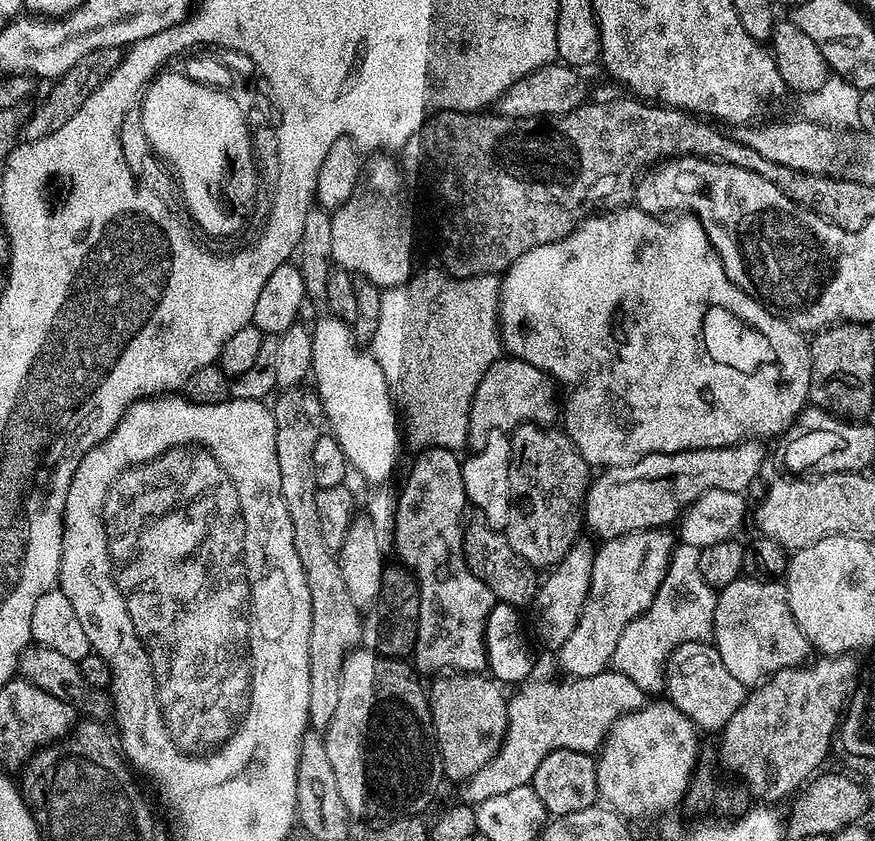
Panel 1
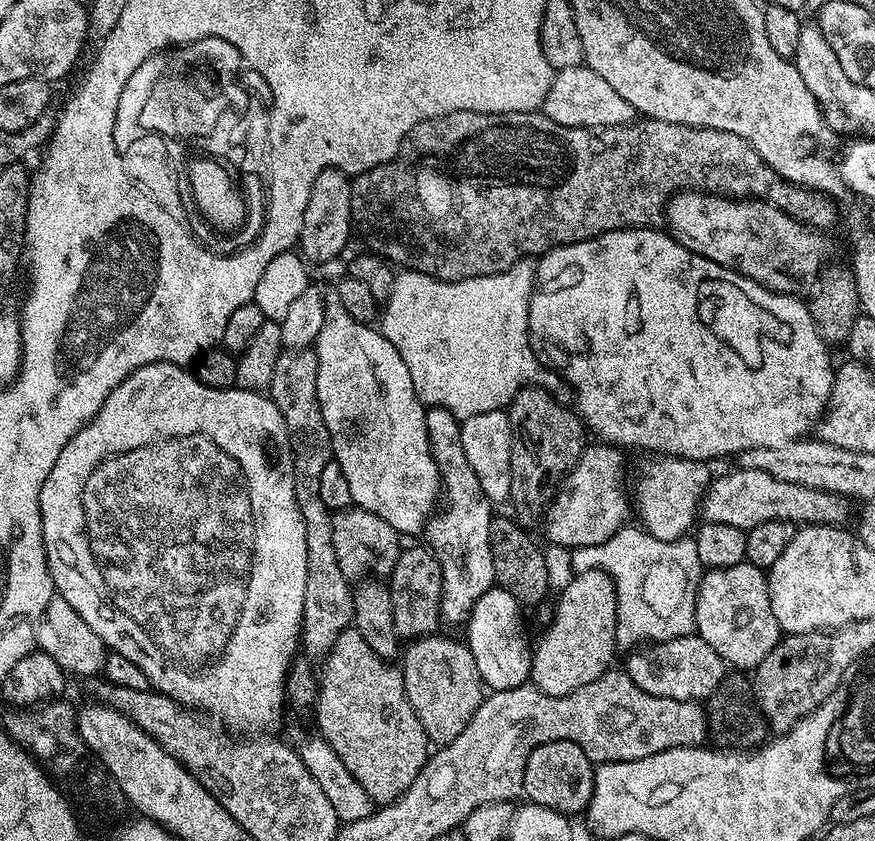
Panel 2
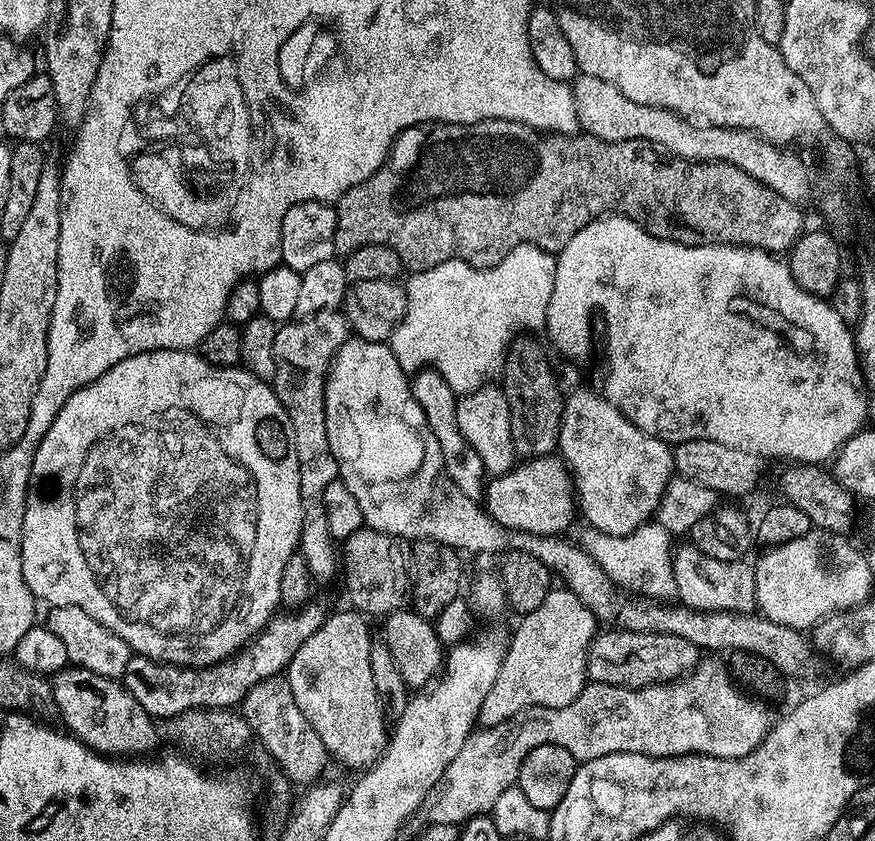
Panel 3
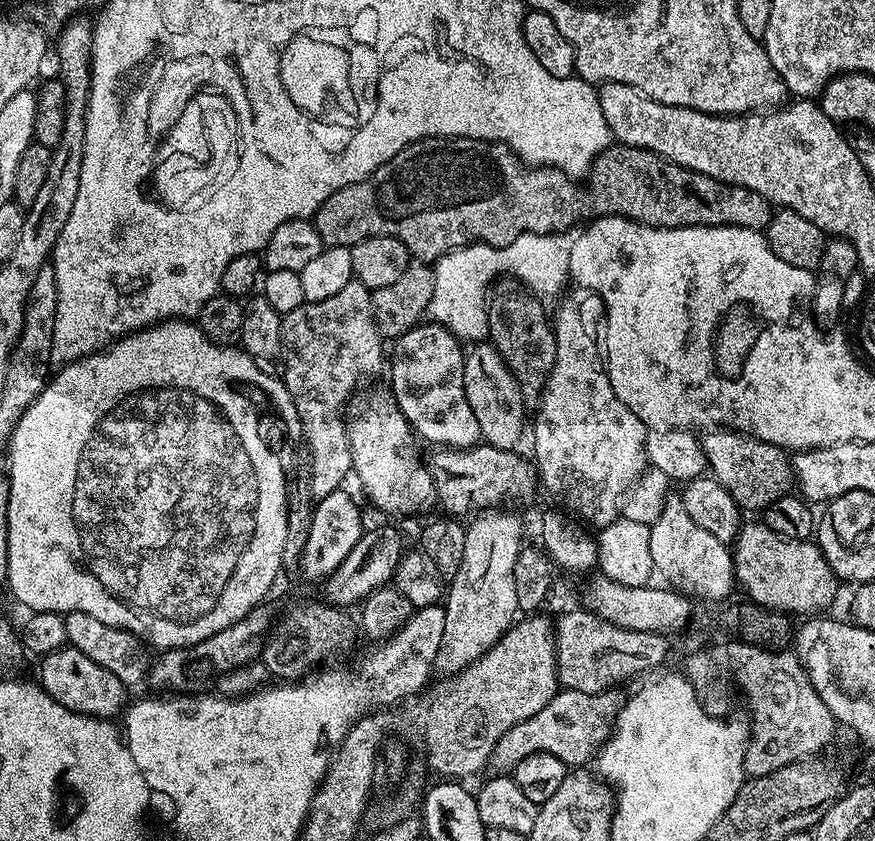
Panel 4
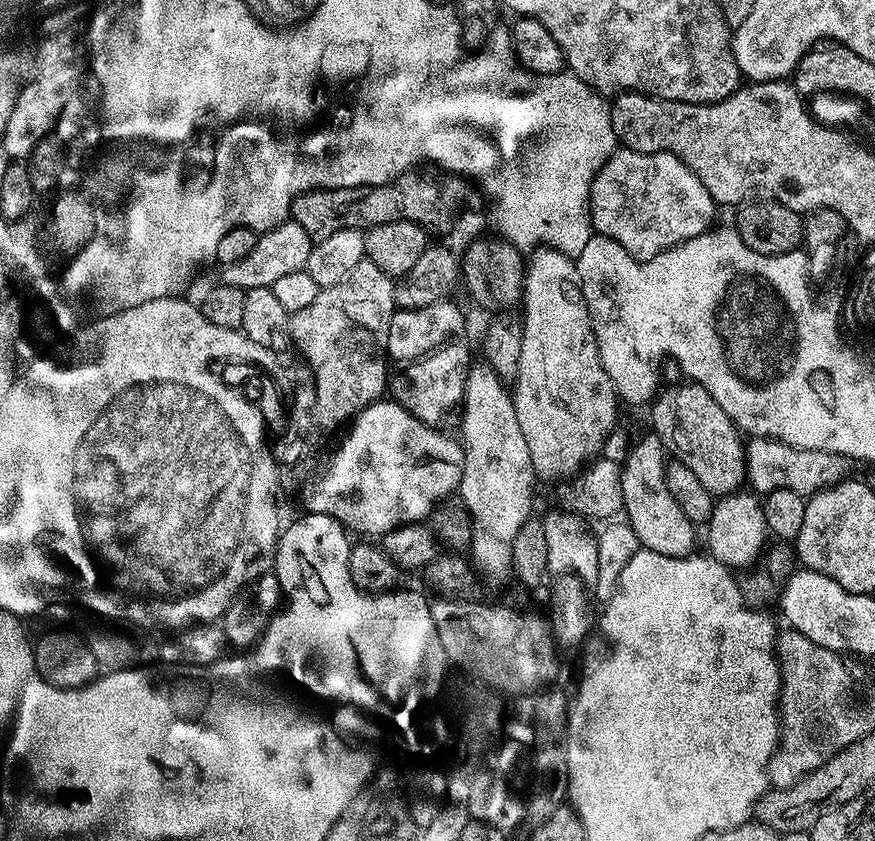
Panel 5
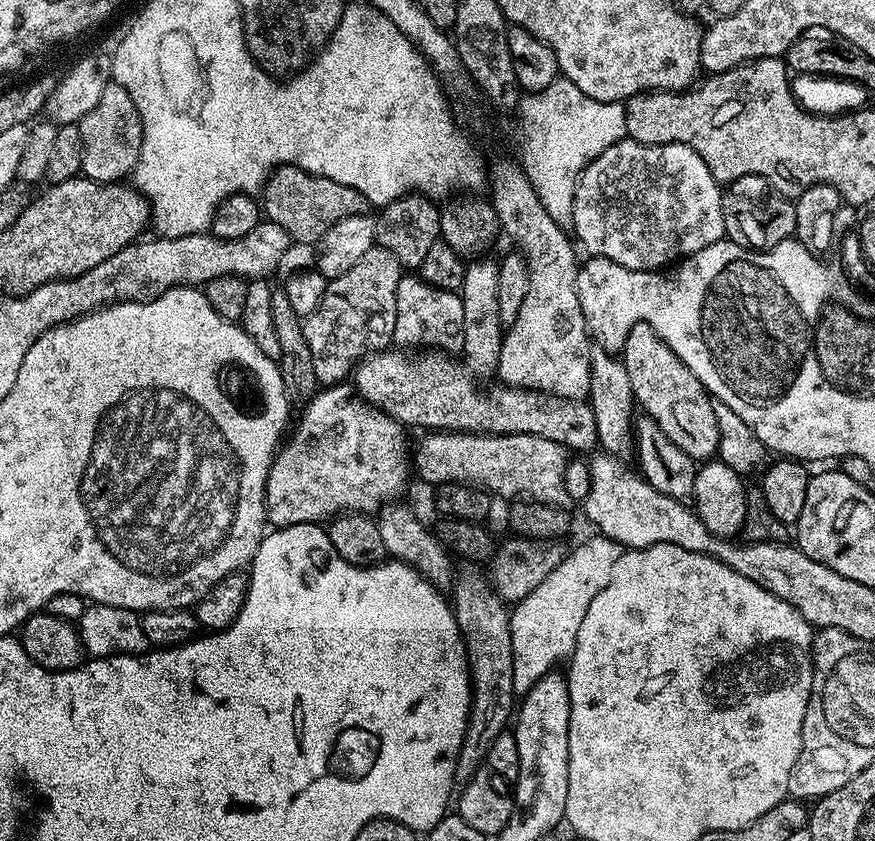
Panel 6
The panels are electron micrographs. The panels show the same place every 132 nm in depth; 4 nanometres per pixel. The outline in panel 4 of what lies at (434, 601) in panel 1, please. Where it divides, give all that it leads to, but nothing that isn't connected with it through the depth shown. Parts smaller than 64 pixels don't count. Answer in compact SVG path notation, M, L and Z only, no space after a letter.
M421 322L399 337L395 344L396 349L390 352L390 391L413 433L421 441L436 444L432 446L437 449L474 448L481 443L478 418L474 418L474 410L470 410L470 402L466 402L466 352L461 341L441 324Z

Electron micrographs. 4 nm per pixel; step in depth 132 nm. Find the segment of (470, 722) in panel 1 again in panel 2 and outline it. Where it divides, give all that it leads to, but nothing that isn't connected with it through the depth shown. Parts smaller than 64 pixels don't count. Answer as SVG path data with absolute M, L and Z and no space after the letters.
M440 635L413 640L405 647L408 649L404 648L402 652L406 698L410 706L414 706L414 714L418 714L422 730L426 730L429 741L436 746L454 742L454 738L462 734L486 695L486 685L480 679L476 659L467 643L460 641L459 644L448 636Z

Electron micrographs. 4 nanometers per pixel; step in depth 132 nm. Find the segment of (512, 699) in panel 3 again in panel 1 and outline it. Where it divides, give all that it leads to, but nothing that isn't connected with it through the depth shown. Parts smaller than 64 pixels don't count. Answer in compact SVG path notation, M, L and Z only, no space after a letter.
M667 527L647 528L619 536L613 540L606 540L595 549L592 557L592 581L590 590L586 594L586 602L582 614L578 618L578 626L570 638L566 638L564 645L559 648L560 664L565 668L567 675L572 678L593 676L605 671L611 665L612 655L618 646L618 638L622 638L622 630L634 622L650 605L658 594L662 582L666 578L668 563L672 561L672 550L678 540L675 535L668 533Z

